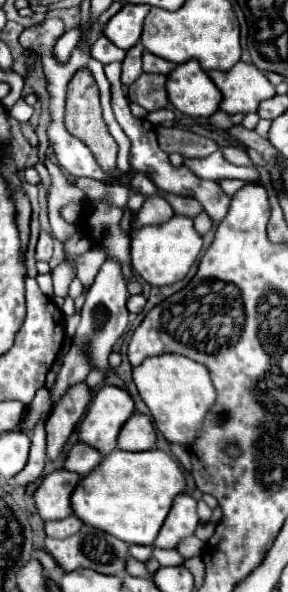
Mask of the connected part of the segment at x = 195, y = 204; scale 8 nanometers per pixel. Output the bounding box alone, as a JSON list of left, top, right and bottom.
[163,193,203,219]

